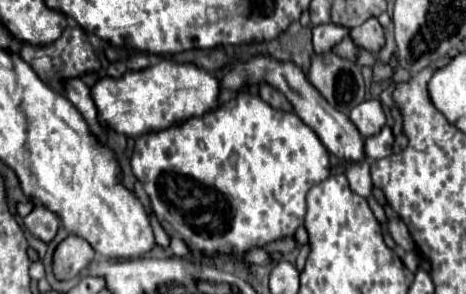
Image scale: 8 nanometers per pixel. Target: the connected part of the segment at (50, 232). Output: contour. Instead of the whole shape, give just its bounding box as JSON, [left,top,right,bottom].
[24,205,60,243]

